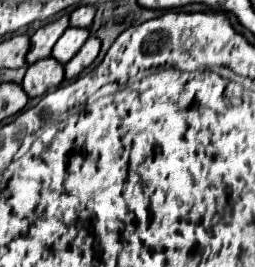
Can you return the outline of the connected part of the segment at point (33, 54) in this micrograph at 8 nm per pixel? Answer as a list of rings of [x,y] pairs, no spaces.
[[[62,16],[54,22],[48,22],[46,26],[38,28],[34,32],[34,36],[30,38],[30,50],[26,54],[26,62],[34,64],[38,60],[44,60],[46,56],[50,56],[54,44],[58,42],[58,38],[64,34],[64,30],[70,26],[68,16]]]

